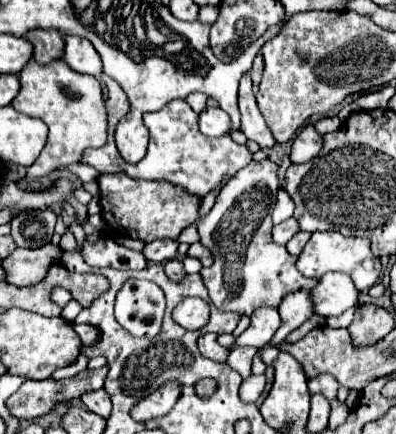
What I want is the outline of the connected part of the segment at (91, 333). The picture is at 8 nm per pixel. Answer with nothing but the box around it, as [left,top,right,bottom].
[73,324,99,344]

